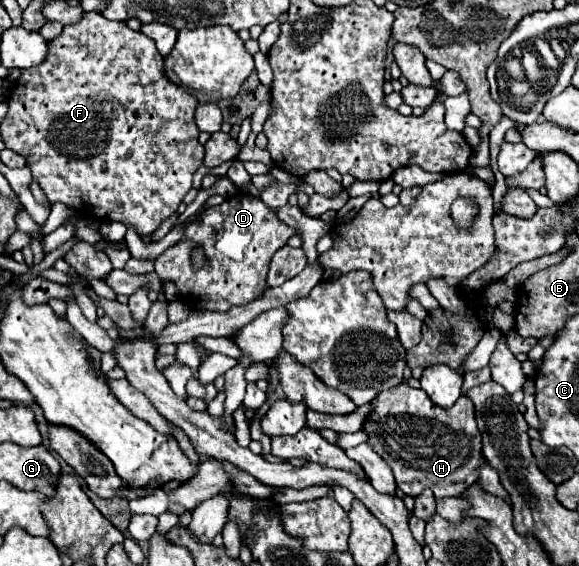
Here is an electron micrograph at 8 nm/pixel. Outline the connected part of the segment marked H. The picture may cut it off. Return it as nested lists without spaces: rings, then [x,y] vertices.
[[[395,385],[383,393],[379,393],[379,397],[373,399],[373,413],[367,417],[363,431],[369,433],[369,445],[375,449],[375,453],[379,453],[389,467],[395,473],[397,479],[397,487],[411,497],[417,497],[423,489],[433,489],[437,499],[445,499],[445,497],[457,497],[459,493],[463,493],[469,485],[473,485],[479,479],[479,465],[483,463],[483,453],[481,453],[481,433],[477,429],[477,421],[475,421],[475,409],[469,397],[461,395],[457,399],[457,403],[449,409],[443,409],[439,405],[435,405],[427,393],[423,393],[423,389],[413,389],[409,385]]]

